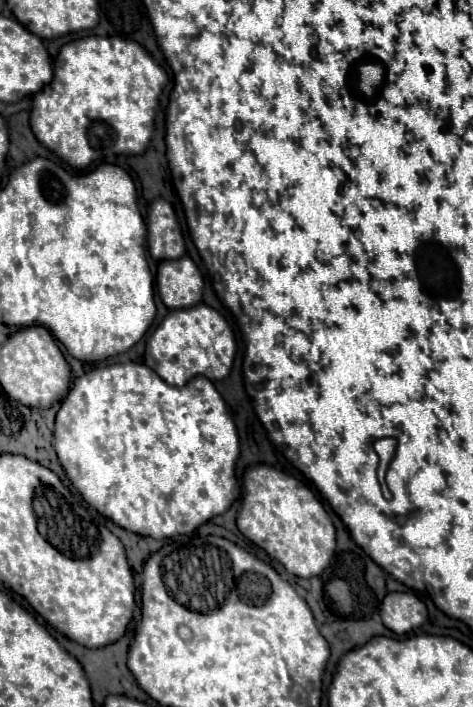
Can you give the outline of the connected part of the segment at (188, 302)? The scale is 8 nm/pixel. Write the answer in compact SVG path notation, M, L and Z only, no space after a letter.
M188 255L174 261L162 261L158 265L156 285L164 305L170 309L192 307L202 301L202 273Z

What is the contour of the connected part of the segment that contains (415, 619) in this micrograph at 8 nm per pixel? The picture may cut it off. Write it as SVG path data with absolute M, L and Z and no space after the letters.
M396 591L396 593L386 595L386 599L382 601L380 615L382 615L382 623L390 631L394 631L396 635L404 635L420 627L426 621L428 611L422 599L418 599L414 593Z

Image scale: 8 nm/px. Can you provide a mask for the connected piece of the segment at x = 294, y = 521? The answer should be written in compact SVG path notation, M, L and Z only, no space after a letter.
M256 465L246 471L242 509L236 523L250 541L266 549L270 557L298 577L322 575L336 552L334 523L314 491L300 479L270 465Z

